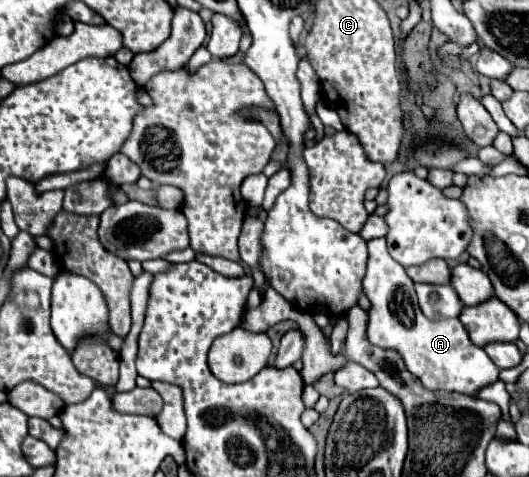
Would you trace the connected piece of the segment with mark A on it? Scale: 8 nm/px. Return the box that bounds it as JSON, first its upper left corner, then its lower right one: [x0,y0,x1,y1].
[363,239,499,397]

